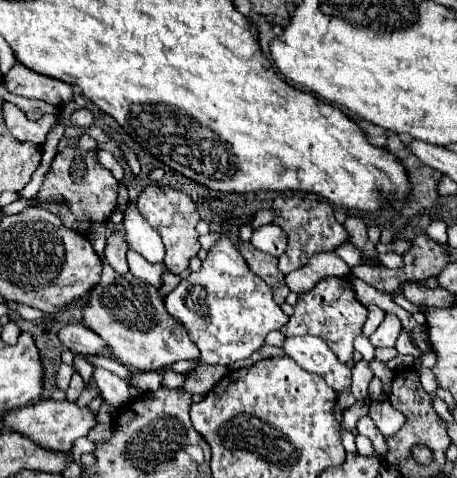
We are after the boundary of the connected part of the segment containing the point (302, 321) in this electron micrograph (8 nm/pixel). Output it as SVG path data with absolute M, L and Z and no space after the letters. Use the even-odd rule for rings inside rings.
M324 277L320 279L312 291L298 295L294 305L294 315L280 329L284 337L296 335L318 335L328 343L328 347L336 353L342 363L348 363L354 353L354 339L360 335L360 329L366 321L368 309L356 299L356 293L348 279L342 277Z

